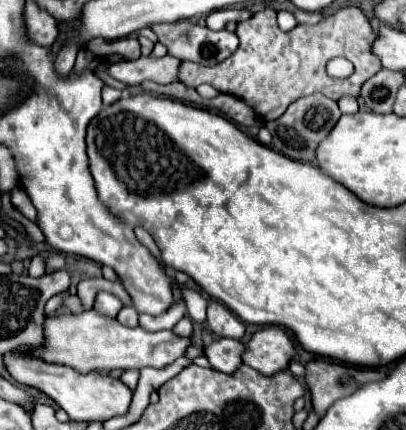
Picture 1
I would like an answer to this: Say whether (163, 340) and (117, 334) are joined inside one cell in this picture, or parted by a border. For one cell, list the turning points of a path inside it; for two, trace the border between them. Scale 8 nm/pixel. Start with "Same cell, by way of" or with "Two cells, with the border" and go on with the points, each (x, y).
Same cell, by way of (141, 334)

